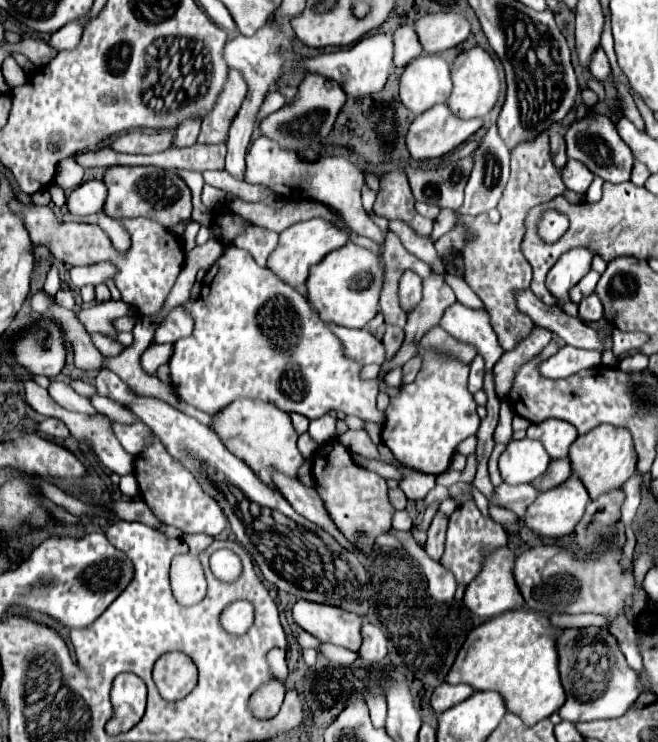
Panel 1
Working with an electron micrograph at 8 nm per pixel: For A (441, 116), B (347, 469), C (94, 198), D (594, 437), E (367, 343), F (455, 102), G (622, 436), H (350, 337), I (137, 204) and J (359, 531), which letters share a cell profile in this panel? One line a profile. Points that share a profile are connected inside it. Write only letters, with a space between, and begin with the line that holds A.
A
B J
C
D G
E H
F
I

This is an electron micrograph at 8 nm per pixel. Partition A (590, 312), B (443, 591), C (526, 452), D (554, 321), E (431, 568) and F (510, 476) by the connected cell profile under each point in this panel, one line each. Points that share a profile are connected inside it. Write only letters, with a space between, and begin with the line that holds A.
A
B E
C F
D

